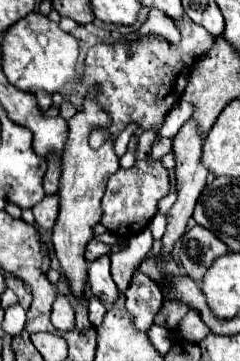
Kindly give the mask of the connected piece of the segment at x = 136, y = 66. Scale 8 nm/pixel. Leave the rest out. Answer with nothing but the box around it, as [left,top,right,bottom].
[70,16,214,148]

